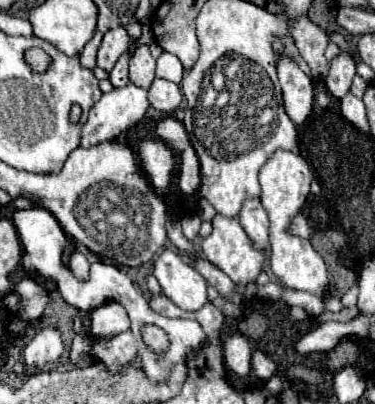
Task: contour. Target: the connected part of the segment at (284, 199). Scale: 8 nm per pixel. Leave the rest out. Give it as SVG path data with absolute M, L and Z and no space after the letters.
M276 150L272 158L260 168L260 202L270 218L270 262L272 272L282 280L284 286L294 290L306 290L310 294L322 296L328 286L328 272L322 256L312 248L310 240L296 238L290 232L292 218L300 212L304 206L308 194L310 194L310 182L312 182L312 170L308 162L290 150Z

